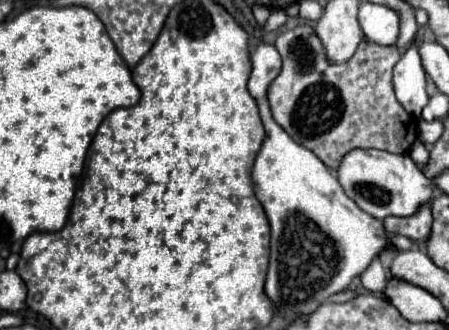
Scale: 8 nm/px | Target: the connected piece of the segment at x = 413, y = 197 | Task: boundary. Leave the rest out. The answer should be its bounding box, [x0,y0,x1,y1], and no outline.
[337,150,433,218]

